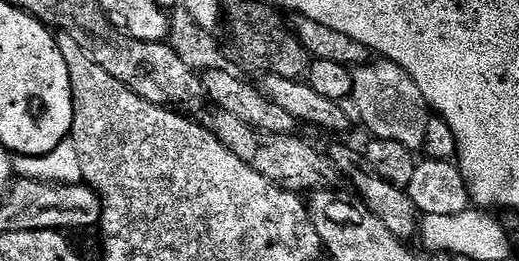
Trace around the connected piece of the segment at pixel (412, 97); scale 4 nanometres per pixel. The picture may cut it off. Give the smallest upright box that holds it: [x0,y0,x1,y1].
[351,59,431,151]

